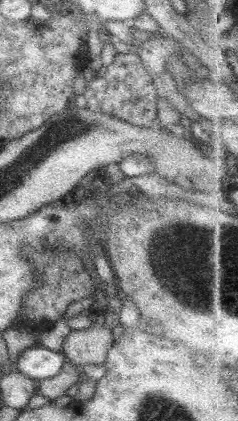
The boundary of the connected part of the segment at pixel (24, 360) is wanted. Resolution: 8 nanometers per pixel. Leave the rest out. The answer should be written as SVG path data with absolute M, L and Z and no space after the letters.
M32 345L16 357L16 371L36 381L54 376L66 362L62 352L52 352L42 345Z

